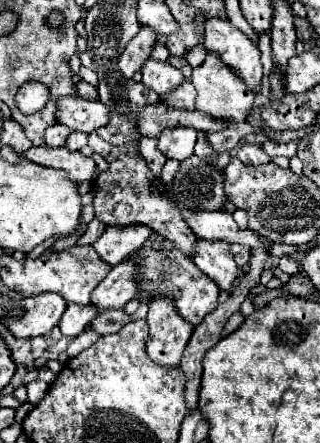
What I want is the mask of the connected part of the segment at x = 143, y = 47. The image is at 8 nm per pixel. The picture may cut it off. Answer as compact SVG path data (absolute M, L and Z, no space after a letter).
M141 29L133 41L127 43L123 55L119 57L119 71L125 79L131 79L139 69L141 65L149 59L151 55L151 45L157 41L157 35L151 31L151 29Z

